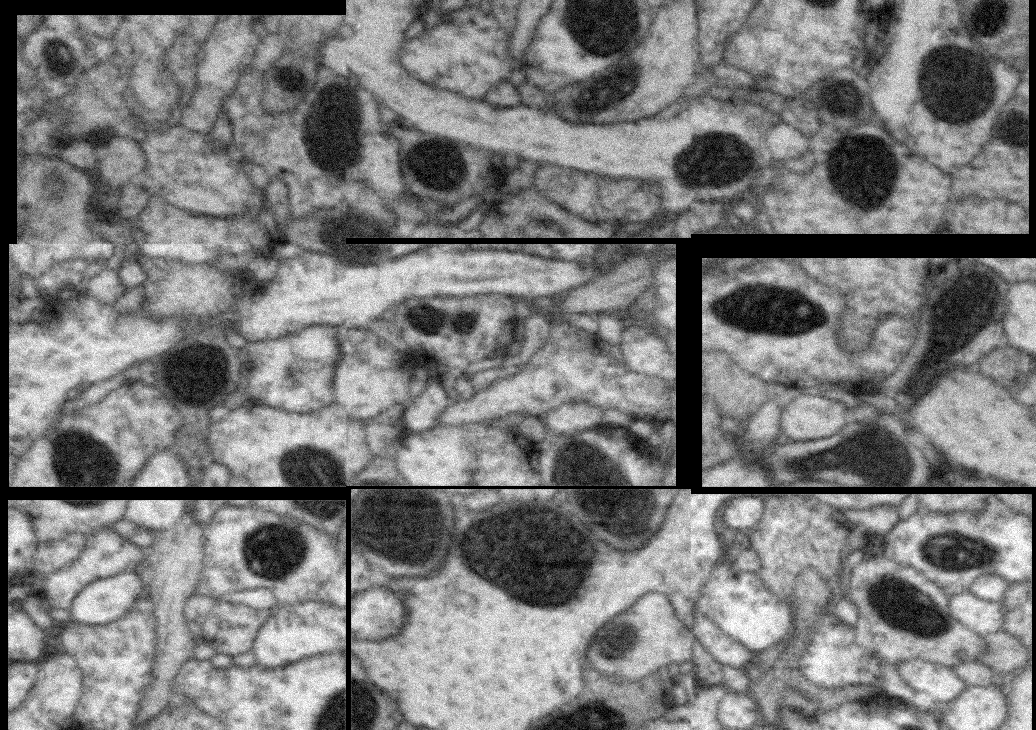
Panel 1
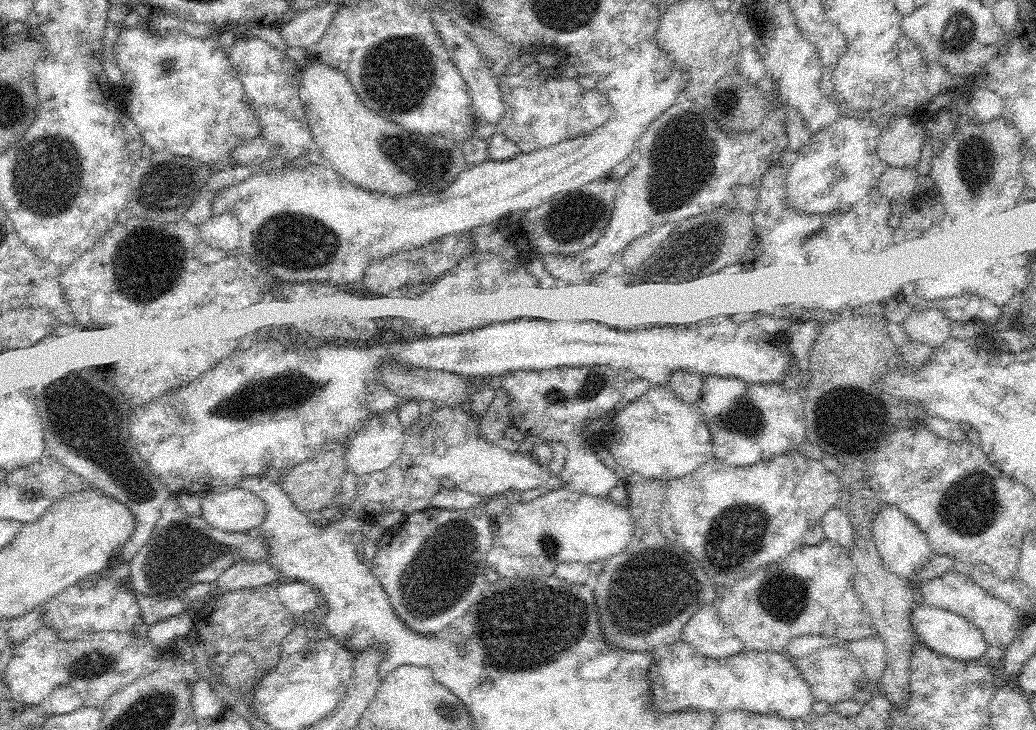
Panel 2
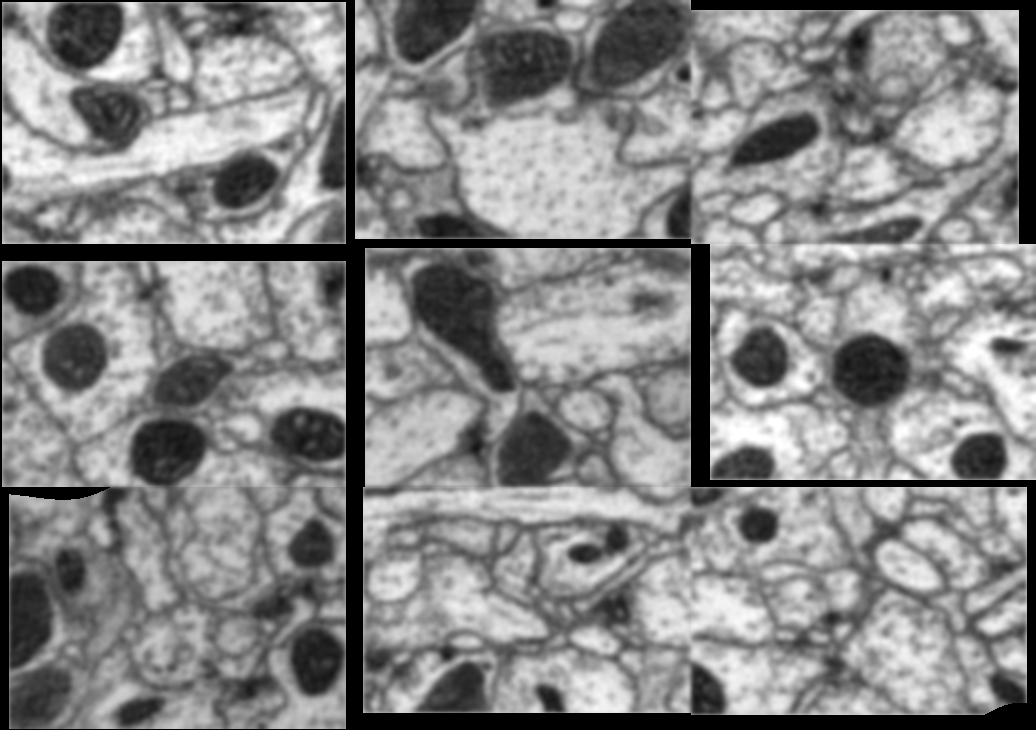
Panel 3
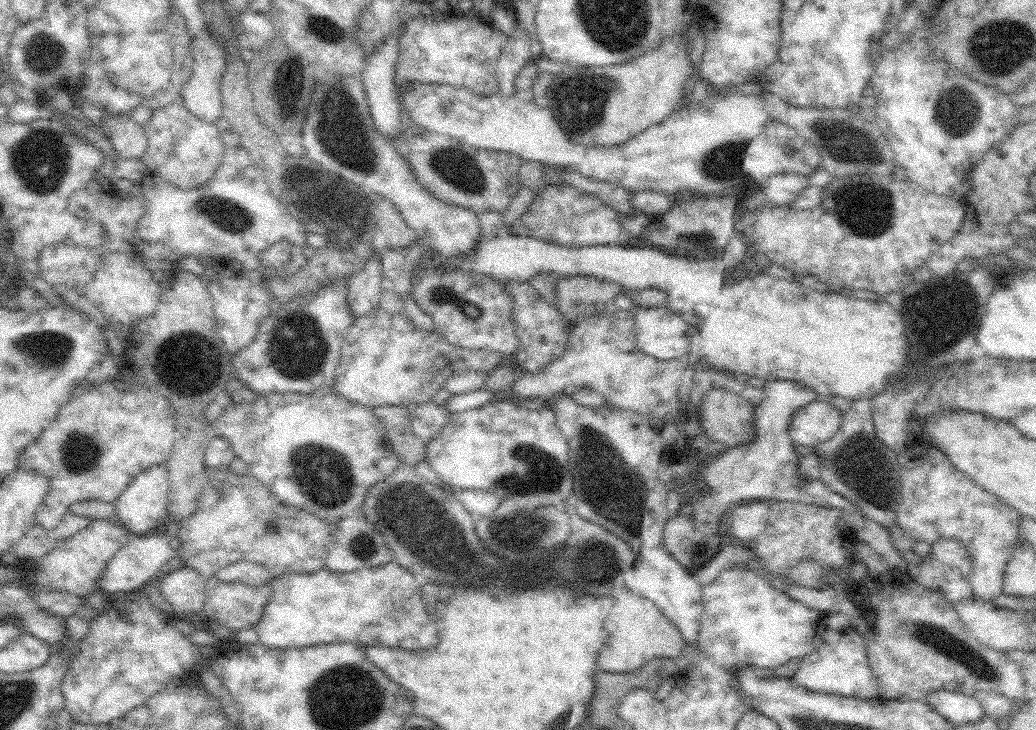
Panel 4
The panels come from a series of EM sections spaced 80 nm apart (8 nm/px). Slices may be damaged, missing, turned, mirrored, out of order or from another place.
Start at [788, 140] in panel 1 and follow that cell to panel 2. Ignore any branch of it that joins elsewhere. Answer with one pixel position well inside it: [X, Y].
[223, 230]

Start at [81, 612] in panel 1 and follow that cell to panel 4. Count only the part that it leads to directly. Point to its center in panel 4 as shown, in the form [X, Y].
[139, 561]

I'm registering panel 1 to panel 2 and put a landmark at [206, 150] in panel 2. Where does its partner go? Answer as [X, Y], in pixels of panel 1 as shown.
[794, 75]

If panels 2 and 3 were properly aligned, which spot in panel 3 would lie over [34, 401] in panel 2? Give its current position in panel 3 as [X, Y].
[403, 284]

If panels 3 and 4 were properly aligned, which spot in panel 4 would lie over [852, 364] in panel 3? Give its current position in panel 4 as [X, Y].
[207, 356]

